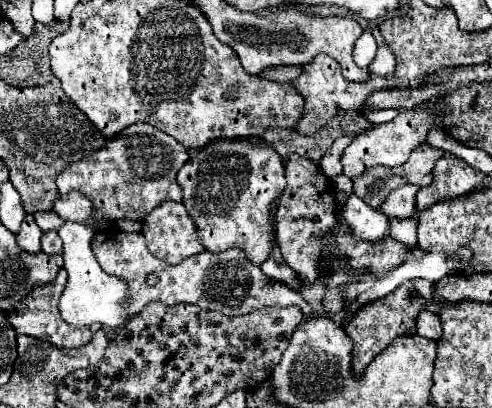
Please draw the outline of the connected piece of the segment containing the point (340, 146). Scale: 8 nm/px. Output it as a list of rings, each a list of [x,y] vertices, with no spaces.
[[[339,137],[339,139],[333,143],[333,147],[325,153],[325,157],[321,157],[319,167],[323,169],[323,173],[325,173],[327,177],[337,177],[337,175],[343,173],[343,169],[341,169],[341,153],[345,151],[345,145],[349,145],[353,139],[355,139],[355,137]]]

